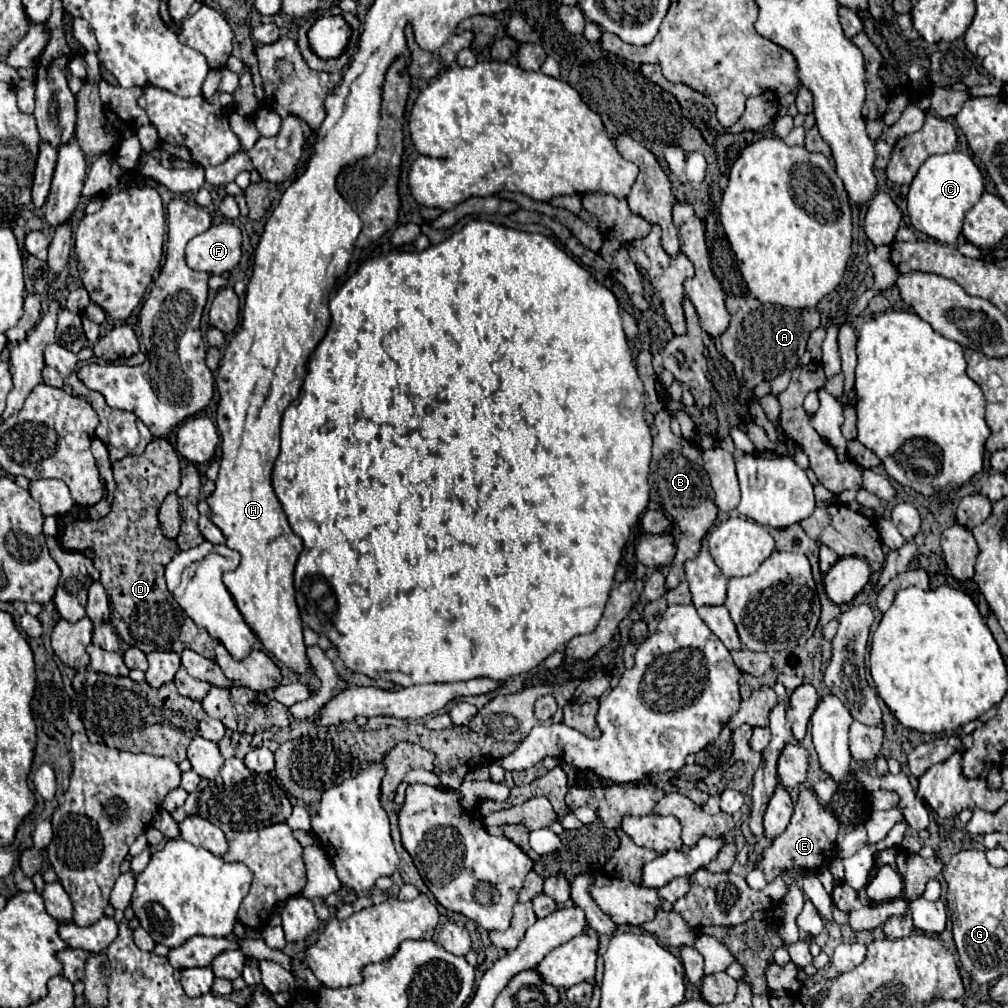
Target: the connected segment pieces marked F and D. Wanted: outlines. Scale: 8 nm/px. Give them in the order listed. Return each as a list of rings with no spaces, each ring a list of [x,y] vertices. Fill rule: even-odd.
[[[230,222],[212,224],[208,232],[194,236],[186,246],[186,262],[192,270],[208,274],[230,272],[242,256],[242,232]]]
[[[154,438],[144,454],[140,456],[126,456],[118,462],[112,464],[114,470],[114,480],[116,480],[116,492],[114,492],[114,502],[112,510],[108,516],[100,518],[98,522],[94,520],[84,520],[84,522],[70,522],[64,528],[62,536],[62,546],[70,551],[83,551],[92,548],[94,552],[94,566],[100,572],[100,582],[104,584],[110,600],[110,620],[112,626],[116,628],[118,636],[128,644],[136,646],[142,652],[154,652],[154,650],[168,650],[180,654],[186,648],[192,648],[194,652],[206,656],[208,660],[214,658],[214,640],[204,628],[198,628],[186,612],[178,606],[174,596],[168,592],[166,582],[164,582],[164,568],[166,564],[180,552],[176,540],[170,540],[162,534],[160,522],[158,522],[158,508],[164,502],[164,498],[170,492],[176,492],[180,486],[180,460],[176,450],[170,446],[168,440],[164,438]]]

